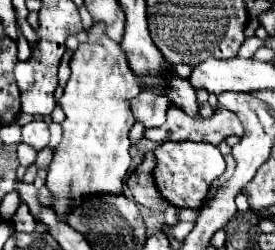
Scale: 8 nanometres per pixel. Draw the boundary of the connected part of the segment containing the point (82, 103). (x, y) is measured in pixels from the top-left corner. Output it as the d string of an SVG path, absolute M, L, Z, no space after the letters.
M95 22L87 30L87 36L89 42L81 44L69 60L71 76L59 100L67 116L63 122L63 140L55 148L47 174L47 186L55 196L53 208L61 220L73 210L71 200L79 204L87 194L121 192L131 164L129 130L135 118L129 110L129 100L141 92L141 86L127 64L121 44L105 34L103 22Z

